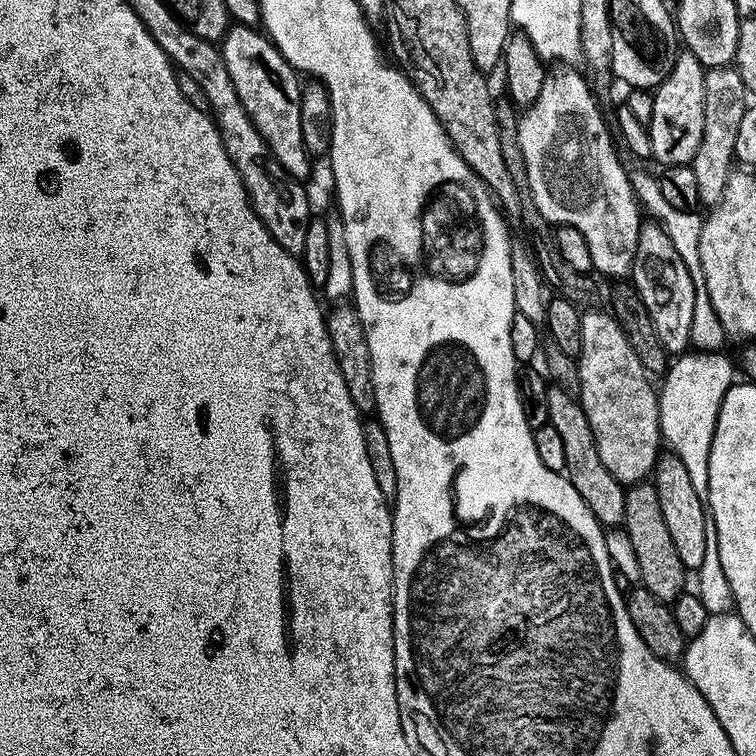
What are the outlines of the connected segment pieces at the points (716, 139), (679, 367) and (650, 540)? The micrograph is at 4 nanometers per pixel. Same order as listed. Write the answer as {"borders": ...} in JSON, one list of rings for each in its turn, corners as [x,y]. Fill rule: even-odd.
{"borders":[[[[735,67],[705,71],[704,81],[706,82],[706,130],[702,146],[698,146],[698,154],[690,167],[698,178],[698,198],[701,205],[711,210],[722,202],[722,194],[726,194],[726,186],[732,177],[738,146],[738,130],[742,130],[742,118],[746,118],[750,107],[748,101],[750,93],[746,82],[742,82],[742,74],[737,72]]],[[[685,354],[669,367],[658,392],[660,402],[660,434],[667,451],[677,456],[690,474],[698,498],[707,501],[712,471],[710,450],[722,410],[722,402],[732,385],[737,383],[738,368],[725,354]]],[[[652,482],[631,485],[625,491],[625,498],[626,512],[622,528],[628,533],[630,542],[634,542],[634,550],[638,553],[638,562],[642,566],[640,584],[663,604],[675,605],[675,600],[683,594],[684,587],[688,584],[690,572],[682,566],[674,538],[670,538],[666,517],[662,515],[662,498],[658,498],[656,485]]]]}

